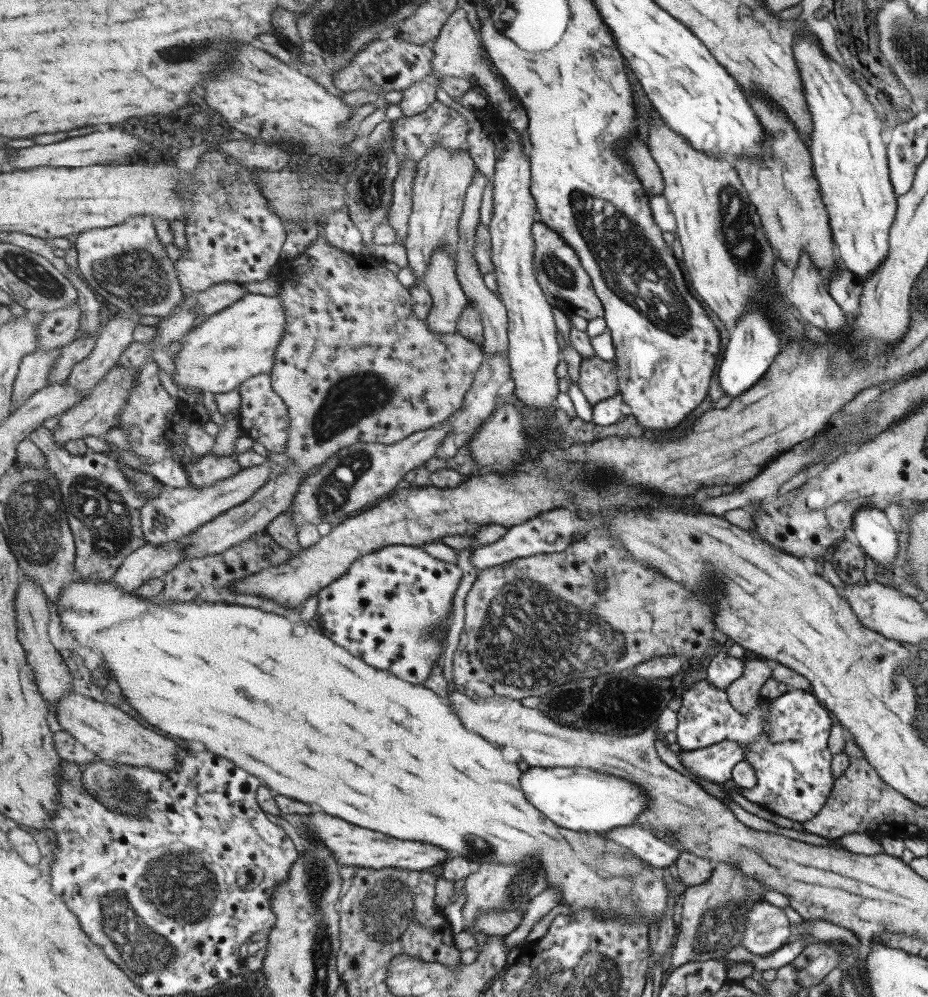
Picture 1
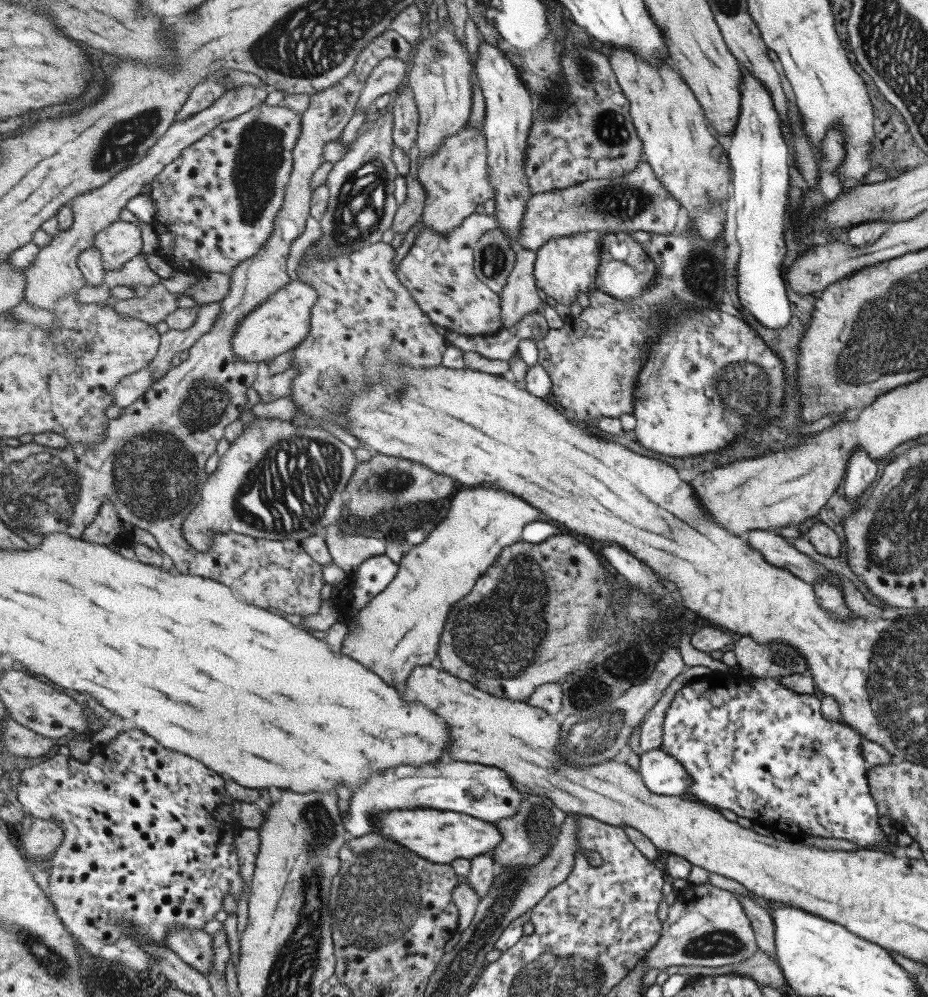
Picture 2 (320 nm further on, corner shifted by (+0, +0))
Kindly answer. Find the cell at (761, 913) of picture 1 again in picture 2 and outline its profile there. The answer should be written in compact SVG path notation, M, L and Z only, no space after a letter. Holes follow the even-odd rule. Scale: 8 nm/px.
M707 882L697 885L688 884L675 895L675 903L668 906L667 917L662 922L658 942L655 942L645 952L637 964L644 962L647 969L667 968L667 966L712 966L715 968L747 960L755 952L755 949L757 946L754 941L753 929L733 894L719 890Z

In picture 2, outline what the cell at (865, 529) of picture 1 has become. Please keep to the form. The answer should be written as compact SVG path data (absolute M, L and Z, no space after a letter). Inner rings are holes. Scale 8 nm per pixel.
M857 447L850 452L844 475L841 485L844 490L843 498L853 504L859 494L867 490L867 486L877 478L876 462L861 447Z

